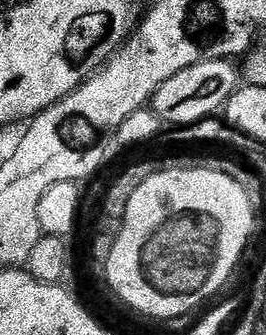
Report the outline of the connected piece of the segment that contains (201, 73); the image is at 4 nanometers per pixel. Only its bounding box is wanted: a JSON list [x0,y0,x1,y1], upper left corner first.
[151,60,239,127]

